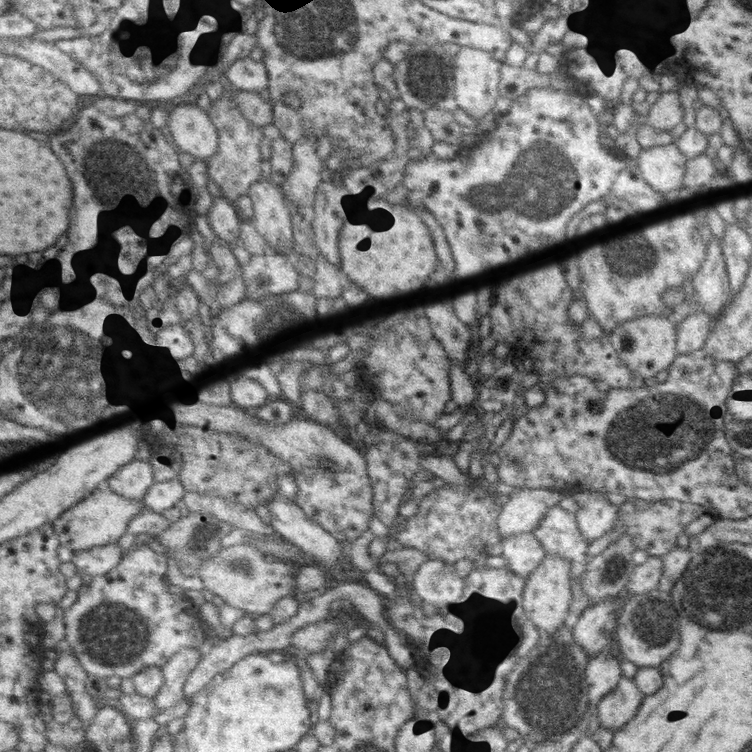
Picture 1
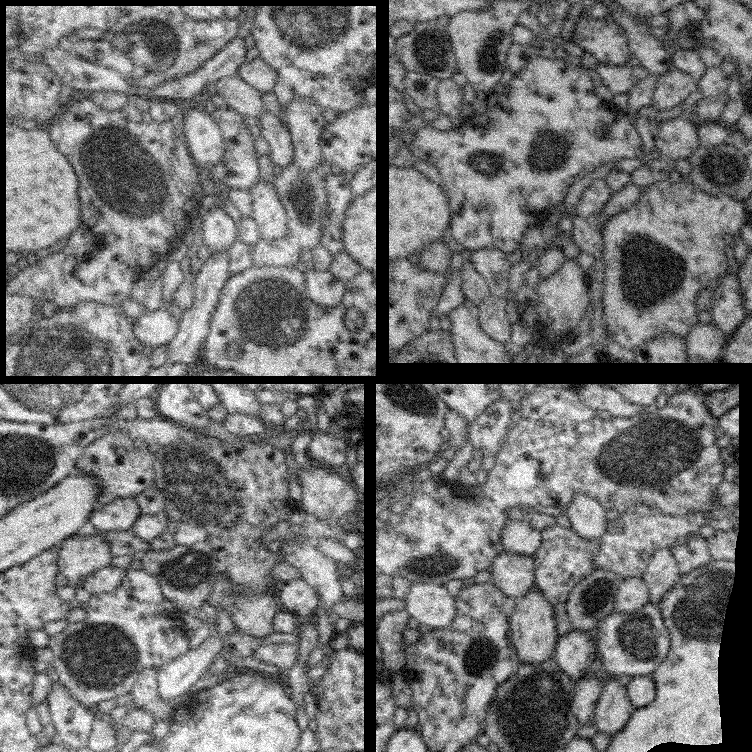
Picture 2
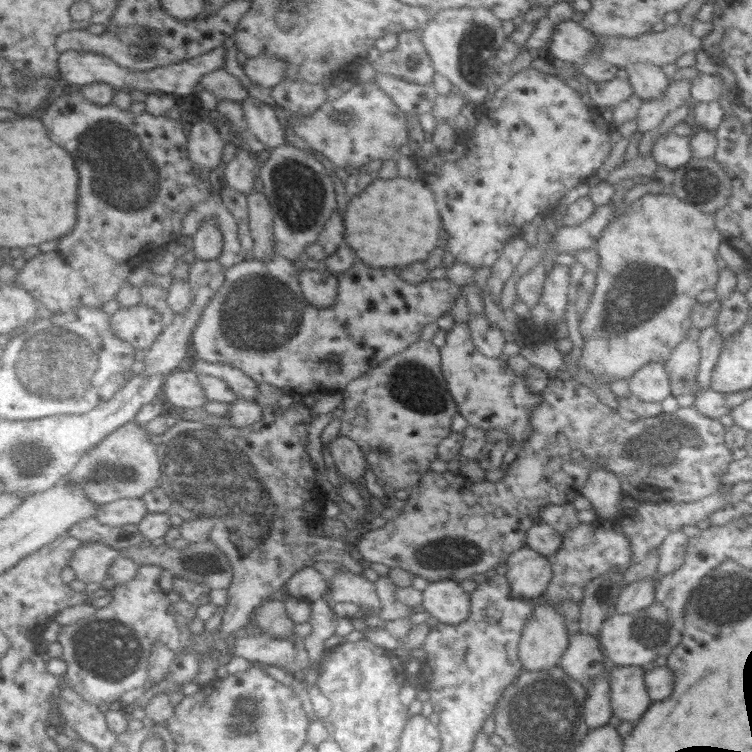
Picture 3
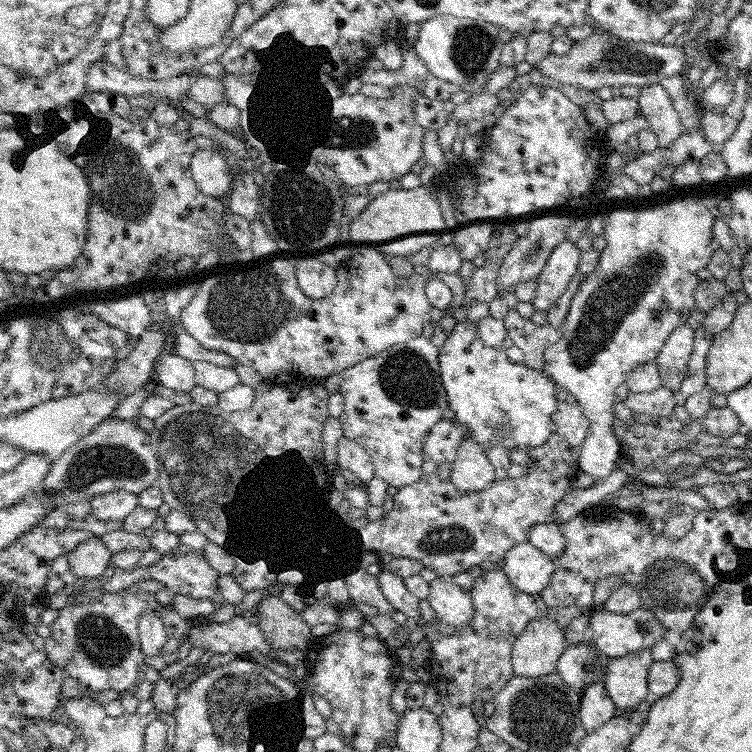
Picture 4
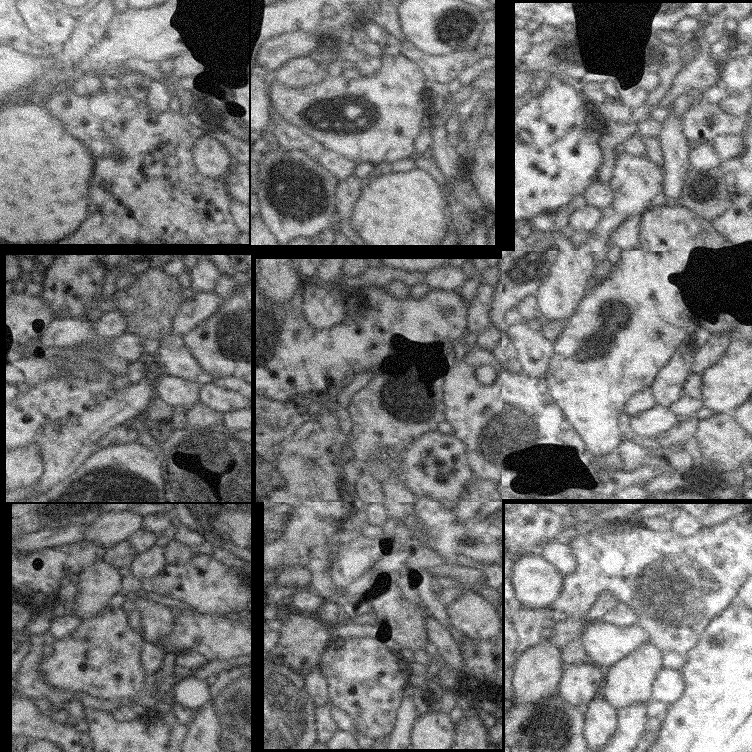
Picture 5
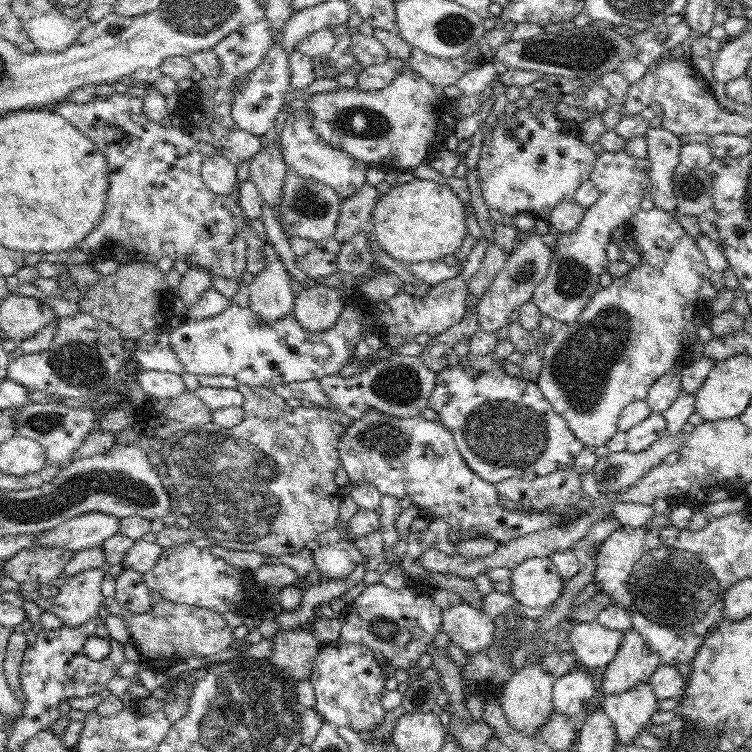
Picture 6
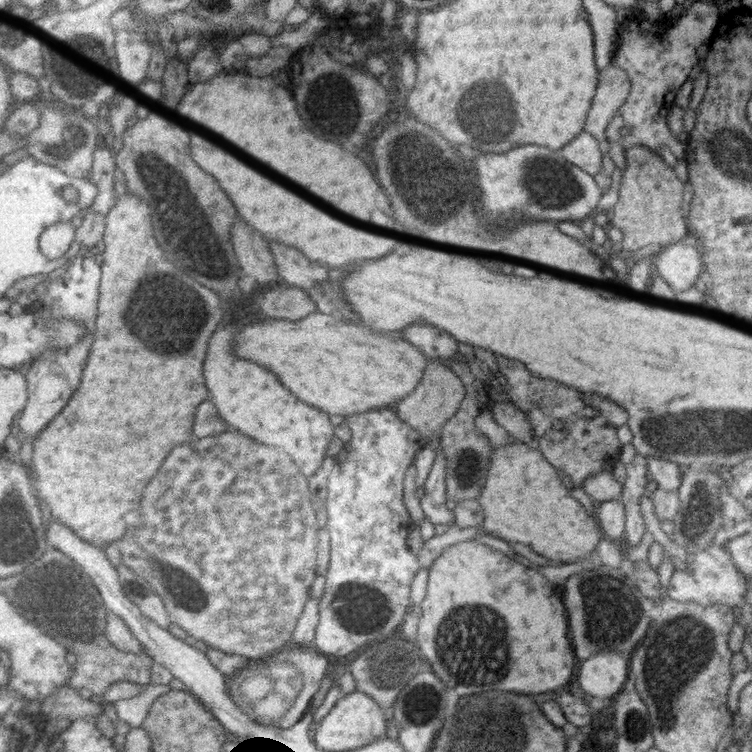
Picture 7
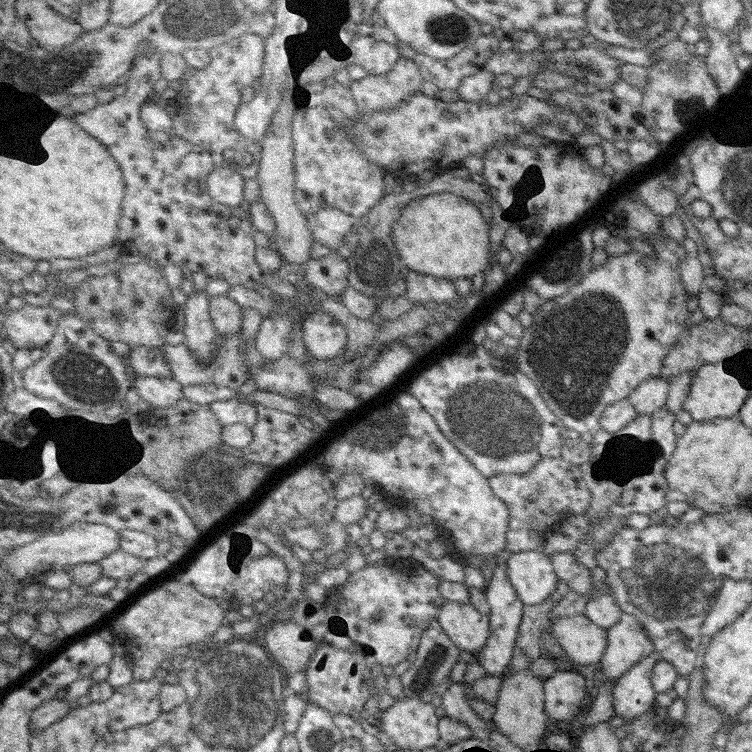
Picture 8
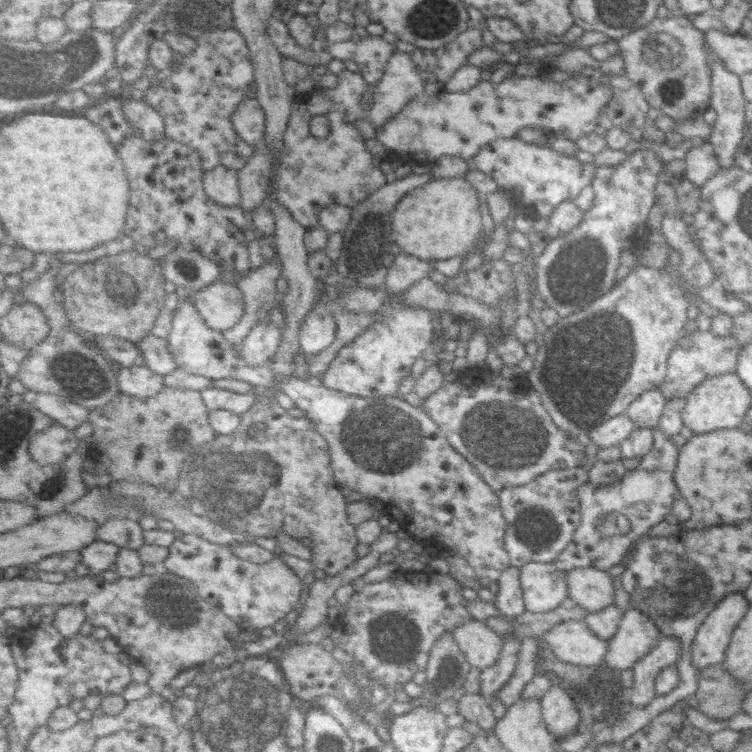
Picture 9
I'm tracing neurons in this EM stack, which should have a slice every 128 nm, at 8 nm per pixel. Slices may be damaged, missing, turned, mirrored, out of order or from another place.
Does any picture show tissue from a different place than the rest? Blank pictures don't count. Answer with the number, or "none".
7

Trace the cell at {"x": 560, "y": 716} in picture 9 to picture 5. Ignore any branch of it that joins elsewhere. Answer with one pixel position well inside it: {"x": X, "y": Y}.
{"x": 580, "y": 684}

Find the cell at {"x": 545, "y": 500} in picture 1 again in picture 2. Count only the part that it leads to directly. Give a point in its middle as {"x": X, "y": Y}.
{"x": 521, "y": 537}

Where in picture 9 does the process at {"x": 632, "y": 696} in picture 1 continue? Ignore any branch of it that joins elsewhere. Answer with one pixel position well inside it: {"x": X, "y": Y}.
{"x": 638, "y": 634}

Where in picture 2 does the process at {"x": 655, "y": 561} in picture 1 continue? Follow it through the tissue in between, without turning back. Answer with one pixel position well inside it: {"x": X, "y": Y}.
{"x": 632, "y": 593}

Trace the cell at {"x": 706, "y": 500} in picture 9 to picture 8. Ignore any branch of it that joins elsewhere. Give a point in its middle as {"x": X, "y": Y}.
{"x": 727, "y": 463}

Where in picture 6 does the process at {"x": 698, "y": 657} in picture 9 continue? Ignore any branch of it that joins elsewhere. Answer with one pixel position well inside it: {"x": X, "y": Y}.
{"x": 745, "y": 597}

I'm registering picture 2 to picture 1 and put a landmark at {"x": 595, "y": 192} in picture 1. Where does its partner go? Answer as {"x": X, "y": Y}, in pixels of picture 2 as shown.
{"x": 599, "y": 157}

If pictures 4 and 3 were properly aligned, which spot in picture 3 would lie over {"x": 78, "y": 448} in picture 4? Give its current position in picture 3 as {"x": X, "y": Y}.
{"x": 81, "y": 463}

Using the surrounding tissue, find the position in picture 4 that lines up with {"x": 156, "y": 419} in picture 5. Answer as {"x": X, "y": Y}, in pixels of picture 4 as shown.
{"x": 147, "y": 399}

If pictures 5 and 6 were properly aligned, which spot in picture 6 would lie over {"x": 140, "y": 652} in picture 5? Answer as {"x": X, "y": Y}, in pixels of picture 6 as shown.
{"x": 128, "y": 650}

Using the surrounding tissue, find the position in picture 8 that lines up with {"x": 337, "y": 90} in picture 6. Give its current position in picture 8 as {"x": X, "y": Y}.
{"x": 342, "y": 96}

